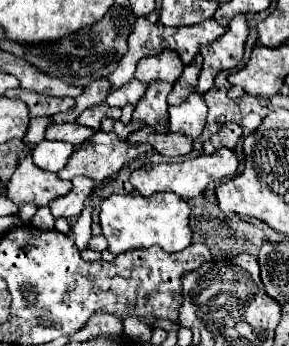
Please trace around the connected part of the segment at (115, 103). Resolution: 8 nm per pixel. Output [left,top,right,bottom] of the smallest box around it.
[106,79,146,107]

